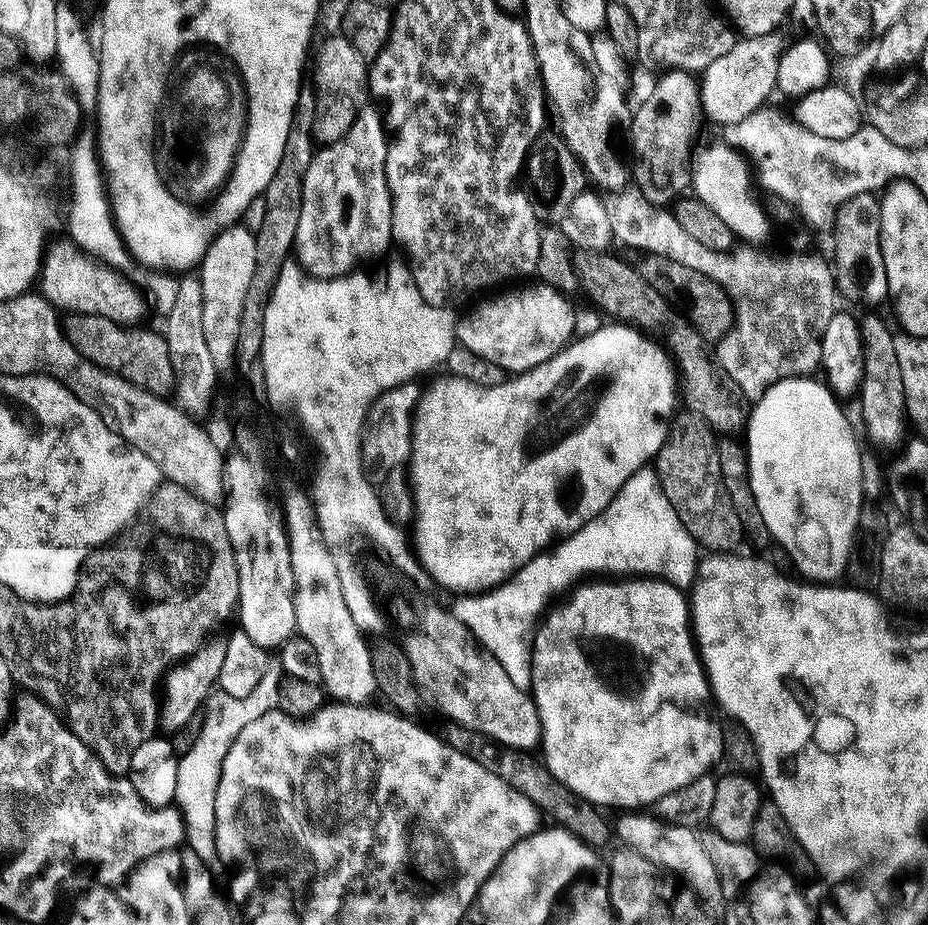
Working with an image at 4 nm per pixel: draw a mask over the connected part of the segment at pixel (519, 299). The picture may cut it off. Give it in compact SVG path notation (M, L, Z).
M535 283L525 288L512 286L501 296L484 298L489 300L482 301L465 320L457 323L457 341L476 356L499 365L508 374L529 372L534 366L559 354L573 339L576 316L565 293L546 283Z

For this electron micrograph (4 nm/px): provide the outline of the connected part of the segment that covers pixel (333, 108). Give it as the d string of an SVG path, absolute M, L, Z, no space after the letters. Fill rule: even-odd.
M343 34L325 35L322 40L316 52L316 65L312 68L312 84L316 87L316 121L312 128L319 143L325 145L341 140L356 121L361 108L365 107L369 95L369 65Z

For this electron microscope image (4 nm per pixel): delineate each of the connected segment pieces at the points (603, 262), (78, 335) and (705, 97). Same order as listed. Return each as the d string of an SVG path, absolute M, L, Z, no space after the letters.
M588 254L583 257L584 261L579 261L578 274L582 279L582 288L588 291L590 297L597 298L612 315L609 317L613 321L635 326L648 334L656 334L652 332L664 328L663 343L678 373L678 392L683 407L689 412L697 412L717 433L736 432L739 428L741 431L750 419L749 409L744 409L745 397L741 396L739 386L724 373L709 341L704 340L687 319L676 320L675 314L668 309L669 301L654 291L627 259L619 260L616 256L608 255Z
M73 312L62 320L64 337L91 364L105 368L122 379L137 384L161 397L167 397L176 387L174 366L170 362L168 344L159 331L151 332L145 326L121 326L110 317Z
M758 35L743 37L737 39L736 43L732 45L731 50L727 51L722 58L715 59L708 68L704 70L701 81L701 99L703 107L710 108L714 102L715 94L718 94L722 99L724 105L728 109L725 110L722 116L722 124L737 124L742 118L748 117L752 112L759 111L761 104L768 96L768 94L776 88L778 64L780 57L786 47L785 41L782 42L779 35Z

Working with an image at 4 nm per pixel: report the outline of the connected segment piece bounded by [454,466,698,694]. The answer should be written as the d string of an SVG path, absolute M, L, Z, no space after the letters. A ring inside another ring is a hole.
M645 466L625 482L601 516L583 524L571 536L563 537L551 551L533 556L512 579L487 592L457 599L460 601L454 605L454 613L462 621L472 624L476 639L494 648L510 678L514 678L514 686L528 694L534 686L534 662L538 654L534 629L545 615L552 596L567 593L581 583L579 580L583 576L592 578L595 572L609 572L612 578L659 578L669 584L675 580L695 580L696 552L696 540L684 528L676 507L668 501L660 479L651 467Z

